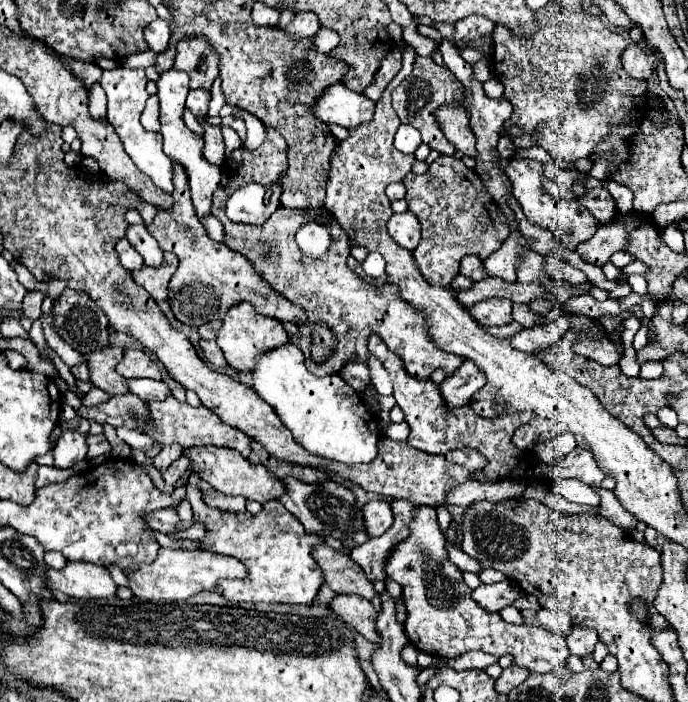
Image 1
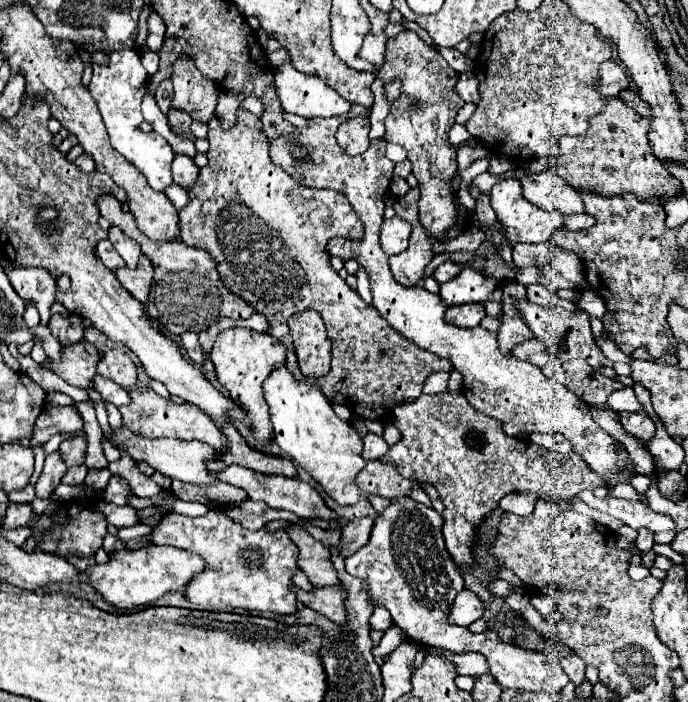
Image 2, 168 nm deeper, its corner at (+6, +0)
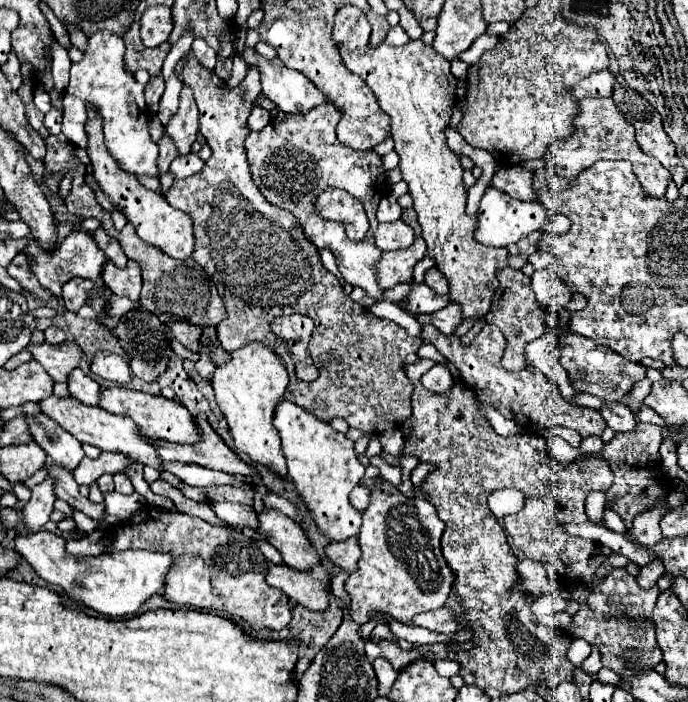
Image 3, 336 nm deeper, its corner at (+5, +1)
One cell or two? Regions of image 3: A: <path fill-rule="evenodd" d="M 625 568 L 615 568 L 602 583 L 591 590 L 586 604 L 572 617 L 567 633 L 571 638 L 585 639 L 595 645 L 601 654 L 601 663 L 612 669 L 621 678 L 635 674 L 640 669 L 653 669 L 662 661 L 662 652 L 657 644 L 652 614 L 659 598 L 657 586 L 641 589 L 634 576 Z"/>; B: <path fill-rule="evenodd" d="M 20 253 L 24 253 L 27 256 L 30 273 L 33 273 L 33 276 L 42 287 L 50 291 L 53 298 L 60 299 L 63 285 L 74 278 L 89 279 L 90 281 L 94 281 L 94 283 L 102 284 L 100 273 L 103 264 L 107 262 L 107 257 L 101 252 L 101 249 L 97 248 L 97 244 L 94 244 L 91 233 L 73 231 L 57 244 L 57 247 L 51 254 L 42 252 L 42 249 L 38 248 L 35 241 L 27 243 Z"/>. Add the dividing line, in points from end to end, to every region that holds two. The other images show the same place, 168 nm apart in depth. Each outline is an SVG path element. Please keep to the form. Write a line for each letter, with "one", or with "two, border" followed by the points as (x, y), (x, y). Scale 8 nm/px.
A: one
B: one

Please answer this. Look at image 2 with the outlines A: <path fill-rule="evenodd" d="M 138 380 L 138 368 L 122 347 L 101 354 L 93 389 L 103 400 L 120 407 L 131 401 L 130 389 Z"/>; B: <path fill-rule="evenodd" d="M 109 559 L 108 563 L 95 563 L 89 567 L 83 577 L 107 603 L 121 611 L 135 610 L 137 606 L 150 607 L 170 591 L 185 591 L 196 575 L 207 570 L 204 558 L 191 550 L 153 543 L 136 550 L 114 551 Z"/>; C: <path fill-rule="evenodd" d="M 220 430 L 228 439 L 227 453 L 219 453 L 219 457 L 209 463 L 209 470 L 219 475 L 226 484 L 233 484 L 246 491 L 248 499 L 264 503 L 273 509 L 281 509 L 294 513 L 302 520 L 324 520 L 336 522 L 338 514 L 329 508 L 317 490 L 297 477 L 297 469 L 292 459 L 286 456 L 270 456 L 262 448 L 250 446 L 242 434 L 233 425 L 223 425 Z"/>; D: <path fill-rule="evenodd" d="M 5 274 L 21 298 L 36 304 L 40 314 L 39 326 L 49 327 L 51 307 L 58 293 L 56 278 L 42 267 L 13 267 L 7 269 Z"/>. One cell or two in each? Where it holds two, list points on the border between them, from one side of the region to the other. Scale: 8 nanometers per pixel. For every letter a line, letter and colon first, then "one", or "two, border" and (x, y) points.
A: two, border (97, 375), (109, 378), (128, 389)
B: one
C: two, border (214, 471), (236, 464), (253, 471), (295, 478)
D: one

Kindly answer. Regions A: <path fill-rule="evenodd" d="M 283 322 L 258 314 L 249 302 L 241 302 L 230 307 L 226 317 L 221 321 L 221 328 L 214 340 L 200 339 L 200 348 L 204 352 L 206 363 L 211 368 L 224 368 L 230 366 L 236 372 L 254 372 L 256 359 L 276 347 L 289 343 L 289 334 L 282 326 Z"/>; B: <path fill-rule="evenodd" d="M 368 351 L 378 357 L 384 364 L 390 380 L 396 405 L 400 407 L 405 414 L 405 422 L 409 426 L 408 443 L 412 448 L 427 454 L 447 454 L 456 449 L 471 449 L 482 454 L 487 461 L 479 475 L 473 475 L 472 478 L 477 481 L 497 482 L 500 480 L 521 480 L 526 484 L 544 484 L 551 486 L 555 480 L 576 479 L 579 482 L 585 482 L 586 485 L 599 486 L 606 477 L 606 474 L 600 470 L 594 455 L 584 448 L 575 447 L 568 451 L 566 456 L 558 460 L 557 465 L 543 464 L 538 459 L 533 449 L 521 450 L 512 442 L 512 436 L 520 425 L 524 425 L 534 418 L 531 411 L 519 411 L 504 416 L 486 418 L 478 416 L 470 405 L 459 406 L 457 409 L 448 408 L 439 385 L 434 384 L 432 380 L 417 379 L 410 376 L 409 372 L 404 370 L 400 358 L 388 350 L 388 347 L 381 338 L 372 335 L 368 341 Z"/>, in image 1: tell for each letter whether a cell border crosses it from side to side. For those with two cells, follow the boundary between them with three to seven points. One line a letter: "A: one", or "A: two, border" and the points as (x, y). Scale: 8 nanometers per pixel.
A: two, border (215, 338), (224, 361), (228, 365)
B: one

